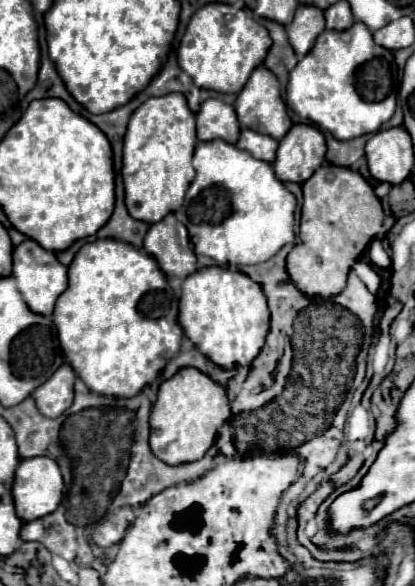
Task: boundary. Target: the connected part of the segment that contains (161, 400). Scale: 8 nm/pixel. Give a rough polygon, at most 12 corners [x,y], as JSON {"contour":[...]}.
{"contour":[[196,368],[160,384],[150,448],[196,462],[230,414],[226,390]]}

